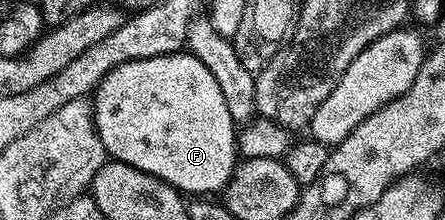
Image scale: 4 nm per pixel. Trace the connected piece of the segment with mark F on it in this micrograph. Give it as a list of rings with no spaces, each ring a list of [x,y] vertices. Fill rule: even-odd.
[[[179,51],[177,53],[169,53],[163,57],[149,57],[139,61],[129,61],[120,67],[116,67],[94,90],[92,108],[94,111],[94,128],[98,131],[98,138],[104,143],[107,154],[113,160],[123,161],[148,175],[159,177],[161,181],[167,181],[169,185],[183,194],[217,194],[226,188],[226,184],[229,183],[230,177],[234,174],[234,166],[236,164],[236,122],[232,119],[232,115],[228,115],[228,107],[224,104],[224,95],[220,91],[220,86],[216,84],[216,79],[212,79],[212,71],[208,71],[208,67],[204,67],[204,63],[200,63],[200,59],[196,59],[193,53],[189,51]]]

